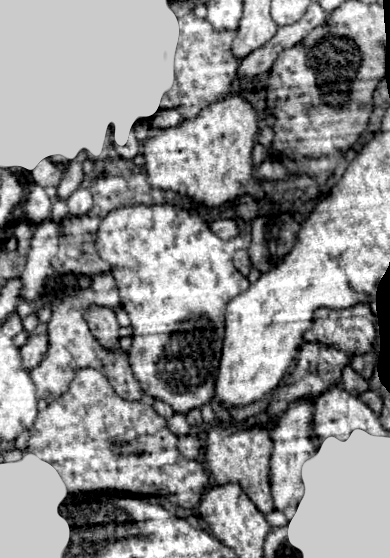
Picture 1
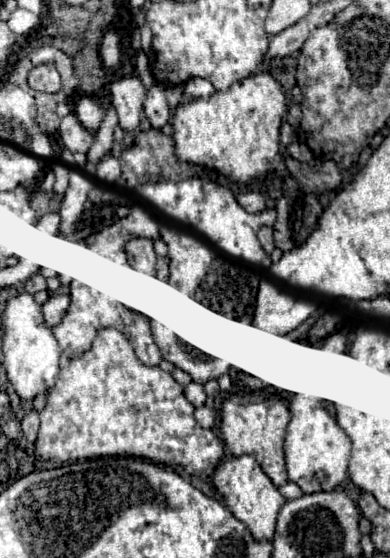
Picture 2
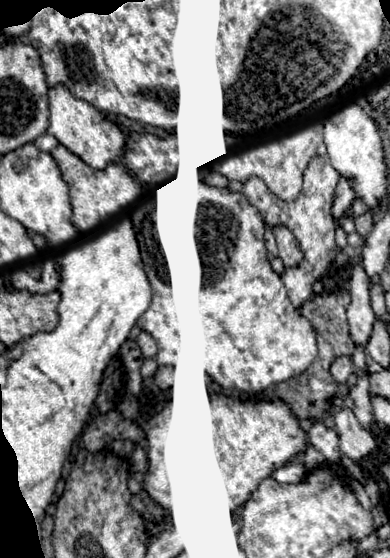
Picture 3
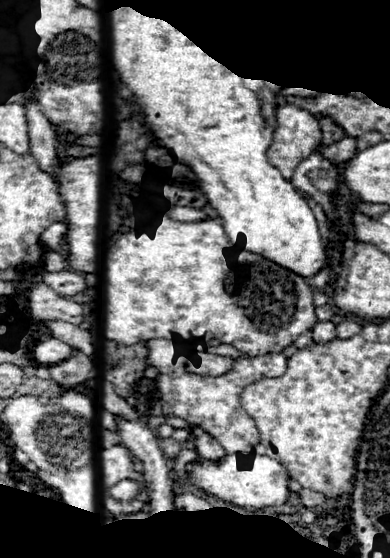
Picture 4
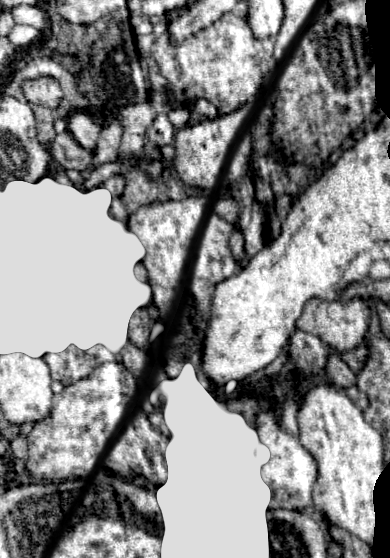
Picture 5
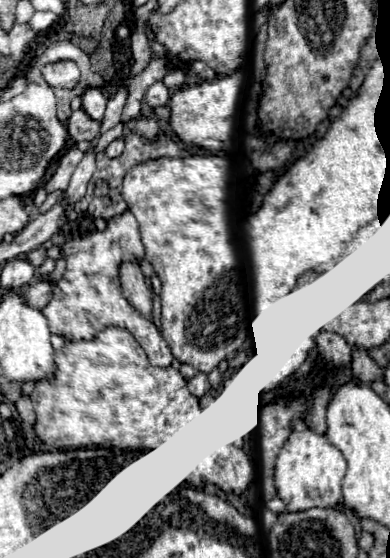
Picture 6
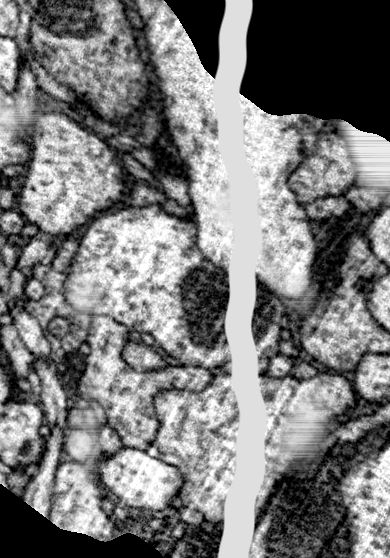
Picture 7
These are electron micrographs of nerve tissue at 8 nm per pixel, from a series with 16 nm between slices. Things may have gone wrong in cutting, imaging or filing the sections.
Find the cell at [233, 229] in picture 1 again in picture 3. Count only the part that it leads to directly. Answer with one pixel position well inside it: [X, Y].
[167, 376]

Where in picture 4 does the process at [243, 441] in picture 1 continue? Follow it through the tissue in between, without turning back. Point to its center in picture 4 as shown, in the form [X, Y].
[369, 282]

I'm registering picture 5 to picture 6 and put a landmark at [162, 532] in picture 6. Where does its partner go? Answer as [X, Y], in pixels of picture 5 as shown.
[84, 519]

